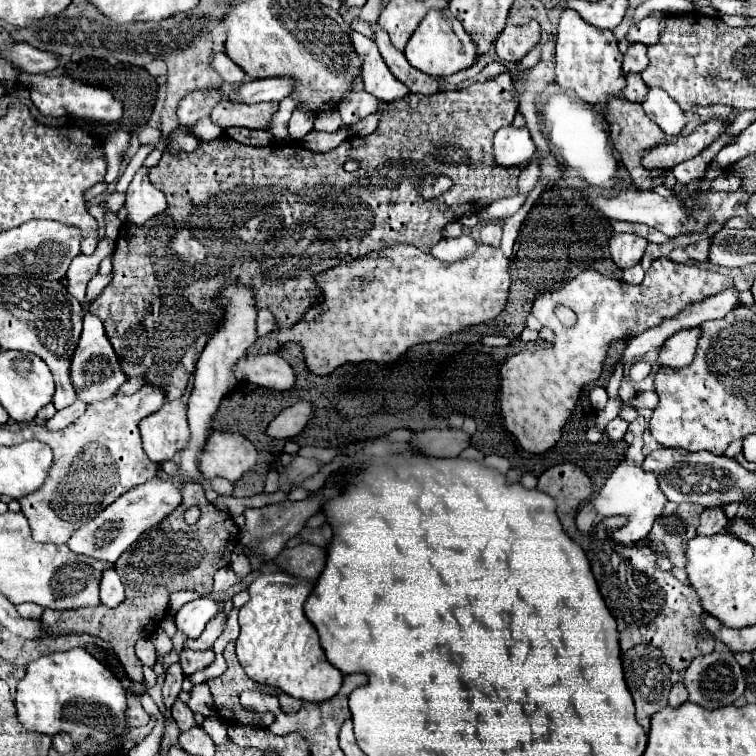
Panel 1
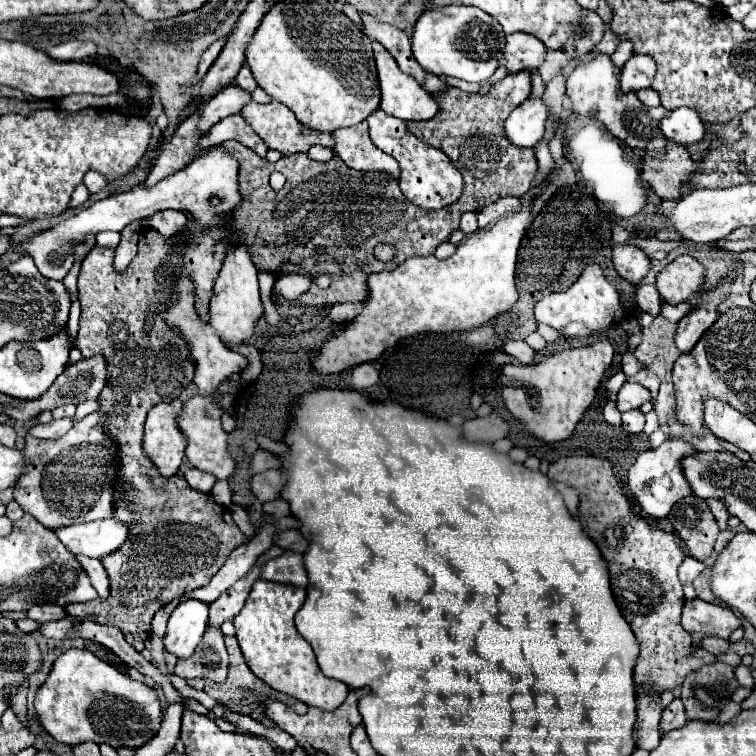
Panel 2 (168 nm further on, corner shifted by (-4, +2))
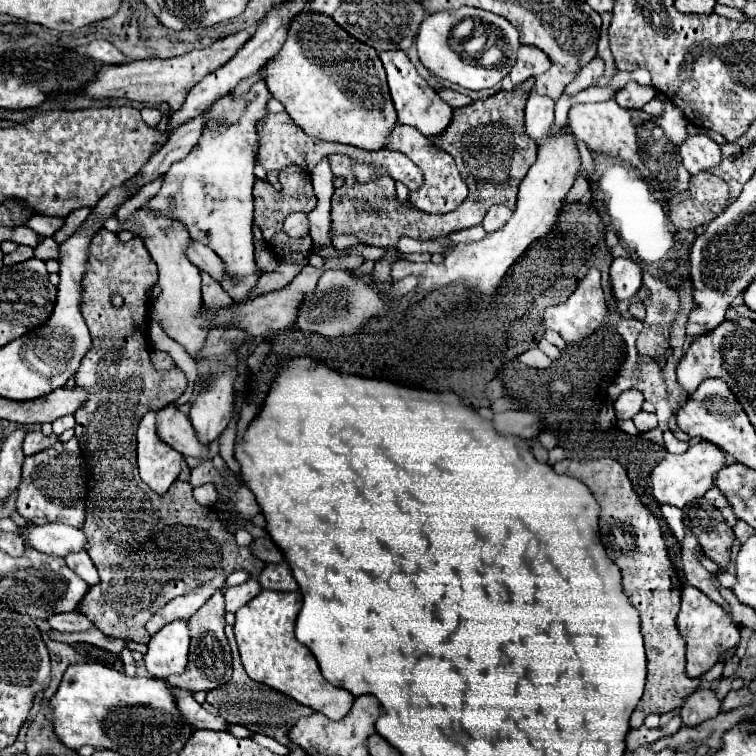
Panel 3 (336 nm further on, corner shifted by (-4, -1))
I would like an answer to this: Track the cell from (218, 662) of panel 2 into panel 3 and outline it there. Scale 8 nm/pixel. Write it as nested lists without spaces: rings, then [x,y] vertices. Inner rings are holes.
[[[214,592],[206,604],[188,620],[188,628],[190,628],[190,658],[188,658],[188,666],[180,676],[170,676],[168,682],[174,688],[182,688],[190,694],[198,692],[198,690],[214,690],[220,684],[226,684],[232,676],[232,654],[230,654],[230,646],[228,640],[224,636],[224,596],[222,592]]]

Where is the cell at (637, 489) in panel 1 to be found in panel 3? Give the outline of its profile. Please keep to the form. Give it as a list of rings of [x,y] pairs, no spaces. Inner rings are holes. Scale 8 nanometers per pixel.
[[[698,442],[690,446],[684,454],[668,454],[650,474],[650,484],[652,484],[652,496],[660,504],[672,504],[676,508],[686,506],[688,502],[702,498],[716,482],[716,476],[720,468],[726,466],[726,456],[718,446],[712,446],[708,442]]]

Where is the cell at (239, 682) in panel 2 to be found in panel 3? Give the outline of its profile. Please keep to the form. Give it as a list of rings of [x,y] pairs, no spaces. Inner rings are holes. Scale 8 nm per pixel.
[[[226,624],[225,633],[228,636],[229,645],[232,646],[232,658],[234,658],[234,674],[232,678],[228,680],[228,684],[224,684],[222,688],[214,688],[208,692],[208,698],[206,702],[212,704],[214,708],[218,708],[220,716],[230,722],[230,724],[240,724],[240,726],[246,726],[248,730],[252,732],[258,732],[258,734],[264,734],[264,736],[270,736],[282,744],[290,744],[290,738],[288,738],[288,732],[290,728],[304,716],[310,716],[314,714],[312,708],[292,700],[290,696],[282,694],[282,692],[276,692],[264,684],[258,684],[256,680],[248,678],[242,662],[240,662],[240,654],[238,645],[235,640],[233,626]]]

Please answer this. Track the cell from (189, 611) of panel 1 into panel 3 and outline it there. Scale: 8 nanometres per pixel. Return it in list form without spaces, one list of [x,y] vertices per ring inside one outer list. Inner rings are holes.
[[[176,620],[166,624],[148,642],[148,652],[144,654],[148,672],[154,678],[168,678],[184,672],[188,664],[188,644],[190,636],[186,622]]]

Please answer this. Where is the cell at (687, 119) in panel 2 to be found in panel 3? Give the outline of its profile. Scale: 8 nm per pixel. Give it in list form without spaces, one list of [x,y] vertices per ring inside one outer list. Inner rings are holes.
[[[698,130],[694,136],[688,136],[688,140],[680,146],[680,156],[686,170],[694,176],[716,168],[722,160],[720,146],[710,140],[702,130]]]

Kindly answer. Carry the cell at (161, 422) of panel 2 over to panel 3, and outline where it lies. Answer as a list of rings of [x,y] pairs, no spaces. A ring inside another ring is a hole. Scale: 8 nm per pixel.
[[[148,412],[138,426],[140,478],[158,494],[166,494],[182,470],[182,456],[156,434],[156,412]]]

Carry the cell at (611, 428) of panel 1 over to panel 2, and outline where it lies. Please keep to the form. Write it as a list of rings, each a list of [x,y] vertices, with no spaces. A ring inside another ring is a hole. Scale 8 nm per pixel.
[[[638,409],[622,413],[622,427],[628,433],[642,433],[642,429],[644,429],[644,415]]]

